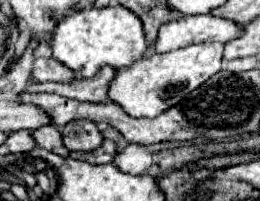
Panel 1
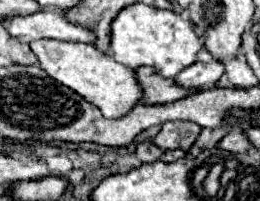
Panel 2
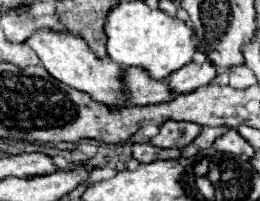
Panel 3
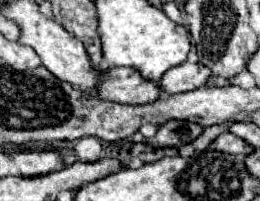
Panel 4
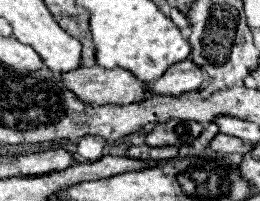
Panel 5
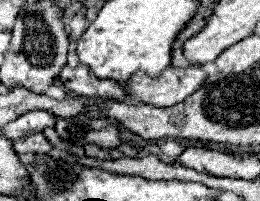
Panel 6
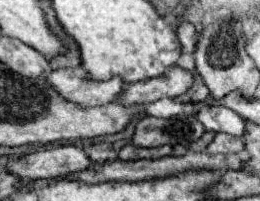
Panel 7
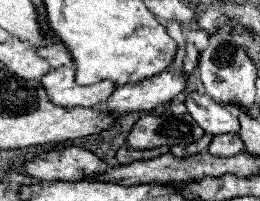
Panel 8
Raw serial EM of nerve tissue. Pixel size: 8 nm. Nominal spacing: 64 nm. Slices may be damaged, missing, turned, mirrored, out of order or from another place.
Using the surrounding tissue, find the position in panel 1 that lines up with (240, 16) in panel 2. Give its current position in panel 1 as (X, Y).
(19, 16)

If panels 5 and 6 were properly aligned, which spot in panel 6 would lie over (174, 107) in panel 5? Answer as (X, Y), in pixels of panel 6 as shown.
(85, 107)

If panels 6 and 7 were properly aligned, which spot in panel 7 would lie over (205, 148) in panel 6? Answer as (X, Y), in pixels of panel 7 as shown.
(54, 148)

